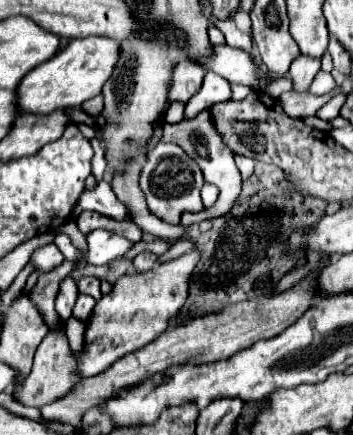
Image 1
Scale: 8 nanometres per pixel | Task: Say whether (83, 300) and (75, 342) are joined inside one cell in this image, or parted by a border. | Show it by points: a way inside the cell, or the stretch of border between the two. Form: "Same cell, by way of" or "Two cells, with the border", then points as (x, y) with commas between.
Two cells, with the border (73, 317), (77, 318), (78, 320), (80, 320), (80, 322), (83, 322), (86, 325)

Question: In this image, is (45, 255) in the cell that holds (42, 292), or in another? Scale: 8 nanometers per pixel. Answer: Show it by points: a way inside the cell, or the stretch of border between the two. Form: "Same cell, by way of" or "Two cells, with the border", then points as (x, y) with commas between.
Two cells, with the border (41, 275), (51, 272), (55, 267), (63, 264), (65, 259)

